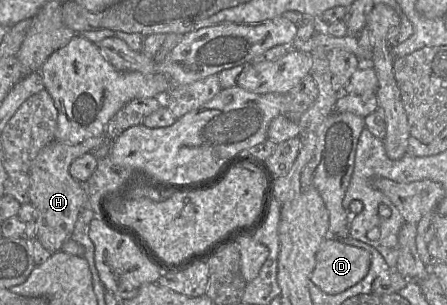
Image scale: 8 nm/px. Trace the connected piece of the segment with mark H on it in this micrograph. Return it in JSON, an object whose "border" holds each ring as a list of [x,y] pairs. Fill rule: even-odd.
{"border":[[[105,134],[75,145],[54,140],[46,145],[33,161],[29,169],[28,192],[30,203],[37,211],[36,238],[48,251],[54,253],[61,250],[63,243],[71,238],[79,213],[87,206],[85,185],[70,175],[71,163],[86,153],[94,153],[106,143],[109,143],[109,139]]]}

